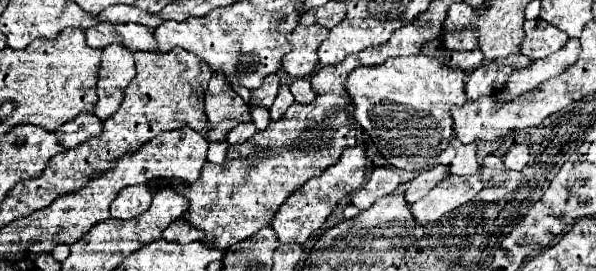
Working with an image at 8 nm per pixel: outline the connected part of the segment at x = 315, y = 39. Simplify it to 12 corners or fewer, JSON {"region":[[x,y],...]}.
{"region":[[298,25],[286,35],[292,51],[282,69],[296,79],[318,65],[326,27]]}

